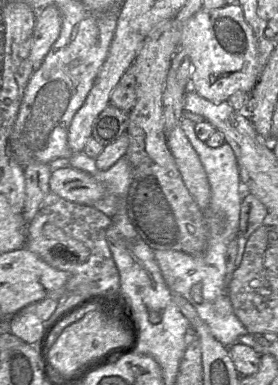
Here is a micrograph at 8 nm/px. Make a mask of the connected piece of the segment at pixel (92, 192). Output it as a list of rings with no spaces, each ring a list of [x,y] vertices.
[[[66,167],[51,172],[50,192],[63,199],[93,206],[94,202],[106,195],[106,187],[85,171]]]

